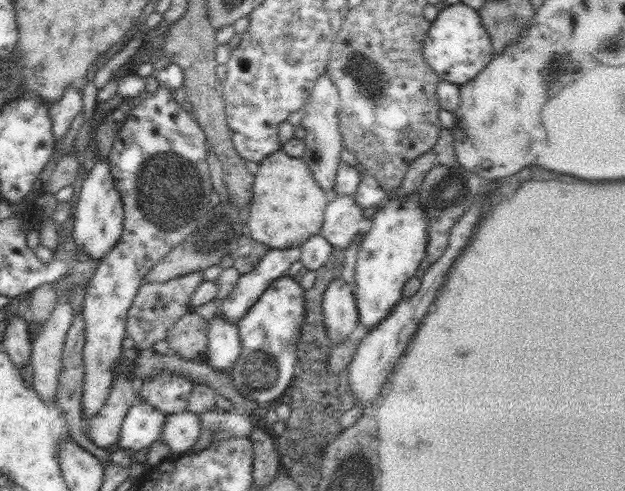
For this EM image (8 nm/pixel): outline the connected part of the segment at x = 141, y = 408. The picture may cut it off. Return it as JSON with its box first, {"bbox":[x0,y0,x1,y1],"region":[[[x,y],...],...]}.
{"bbox":[115,398,167,453],"region":[[[139,398],[136,399],[124,417],[120,431],[120,439],[118,439],[118,444],[115,448],[120,447],[128,453],[149,449],[154,441],[160,441],[164,437],[162,429],[164,429],[167,416],[162,410],[152,406],[152,404],[148,404]]]}

